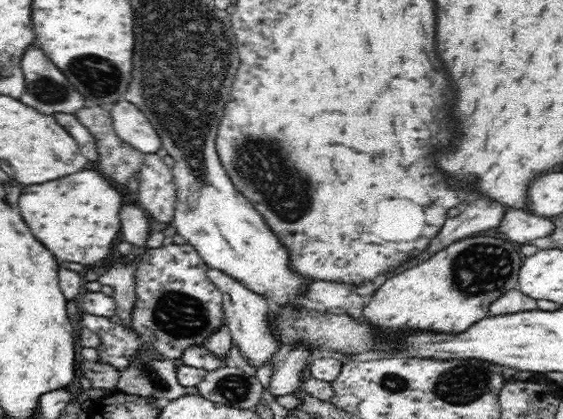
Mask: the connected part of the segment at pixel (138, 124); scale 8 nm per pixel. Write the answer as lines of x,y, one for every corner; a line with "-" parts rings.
128,101
112,104
112,125
123,142
137,149
141,155
153,154
162,149
161,137
137,105

